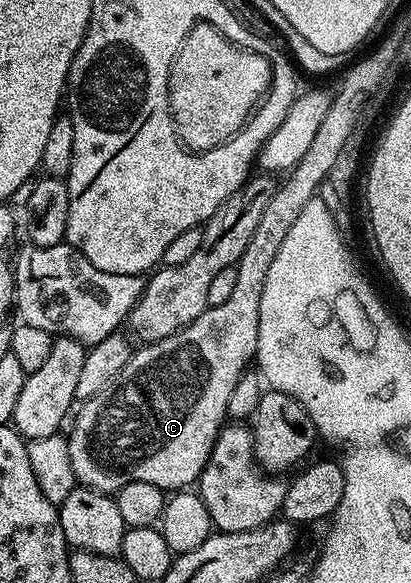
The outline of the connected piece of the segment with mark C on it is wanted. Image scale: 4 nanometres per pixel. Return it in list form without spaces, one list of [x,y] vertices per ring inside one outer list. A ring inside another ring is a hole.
[[[373,52],[362,58],[358,64],[350,63],[344,69],[345,77],[341,80],[341,89],[332,93],[333,101],[323,117],[323,123],[315,134],[307,154],[290,168],[282,184],[278,183],[271,194],[271,202],[263,206],[263,218],[259,218],[259,226],[255,226],[255,234],[251,234],[251,242],[247,242],[247,250],[243,250],[241,259],[237,261],[237,281],[231,298],[214,308],[206,308],[195,322],[183,326],[175,334],[162,340],[155,340],[134,351],[128,362],[119,370],[119,374],[99,394],[84,401],[76,409],[72,417],[73,429],[67,432],[69,441],[71,468],[78,485],[94,488],[96,492],[116,494],[127,482],[151,482],[151,486],[159,486],[162,490],[185,490],[196,485],[201,472],[209,460],[211,450],[215,446],[217,436],[229,416],[231,394],[239,378],[254,363],[259,342],[259,302],[263,298],[263,282],[267,282],[267,270],[271,270],[271,262],[275,262],[275,254],[279,254],[279,246],[283,246],[283,238],[295,226],[295,218],[303,214],[303,206],[318,195],[317,192],[329,179],[331,166],[339,159],[347,138],[358,127],[357,119],[361,116],[361,107],[365,104],[369,92],[373,92],[385,80],[391,67],[391,56],[388,52]]]

